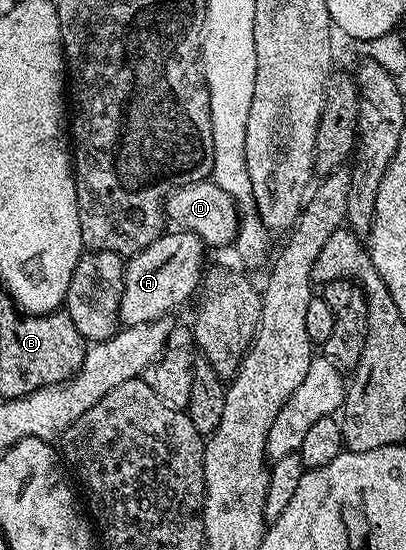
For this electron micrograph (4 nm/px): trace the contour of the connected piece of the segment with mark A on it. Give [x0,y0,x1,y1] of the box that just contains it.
[120,230,206,326]

